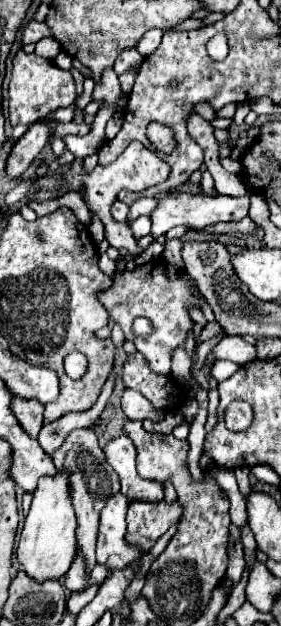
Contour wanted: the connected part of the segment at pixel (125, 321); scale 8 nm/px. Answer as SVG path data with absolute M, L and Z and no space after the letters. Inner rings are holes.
M164 260L148 262L146 266L136 268L136 272L132 272L132 274L130 274L130 270L126 270L124 274L116 274L112 288L102 292L100 298L102 298L102 304L106 306L106 310L110 312L112 320L122 326L126 338L132 340L134 346L140 346L140 352L144 350L144 356L146 356L150 368L158 374L170 374L172 350L186 342L188 330L194 326L194 322L186 310L186 302L194 302L198 306L198 298L192 296L192 292L188 288L188 274L180 272L176 266L172 266ZM136 316L146 318L152 324L152 334L148 334L146 338L140 338L132 332L132 322Z

